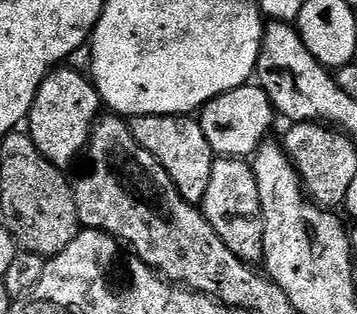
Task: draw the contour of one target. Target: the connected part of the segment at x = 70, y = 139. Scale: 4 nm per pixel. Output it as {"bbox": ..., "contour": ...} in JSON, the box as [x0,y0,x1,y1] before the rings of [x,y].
{"bbox":[26,66,102,170],"contour":[[[60,66],[49,72],[34,98],[26,121],[26,132],[31,136],[34,146],[49,163],[61,170],[67,169],[67,164],[75,156],[77,159],[82,150],[88,147],[92,125],[102,112],[102,101],[95,84],[85,73],[83,76],[68,67]]]}

